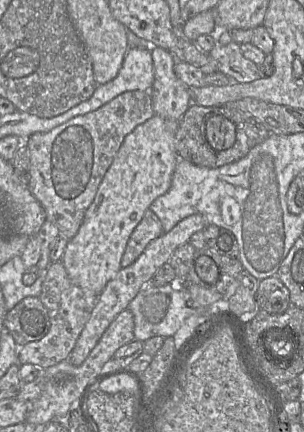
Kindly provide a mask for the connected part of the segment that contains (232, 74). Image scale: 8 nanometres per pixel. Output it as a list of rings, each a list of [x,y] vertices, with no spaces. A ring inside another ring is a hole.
[[[233,41],[226,45],[215,42],[209,55],[216,62],[217,69],[234,82],[249,83],[263,77],[259,66],[246,59],[240,45]]]

